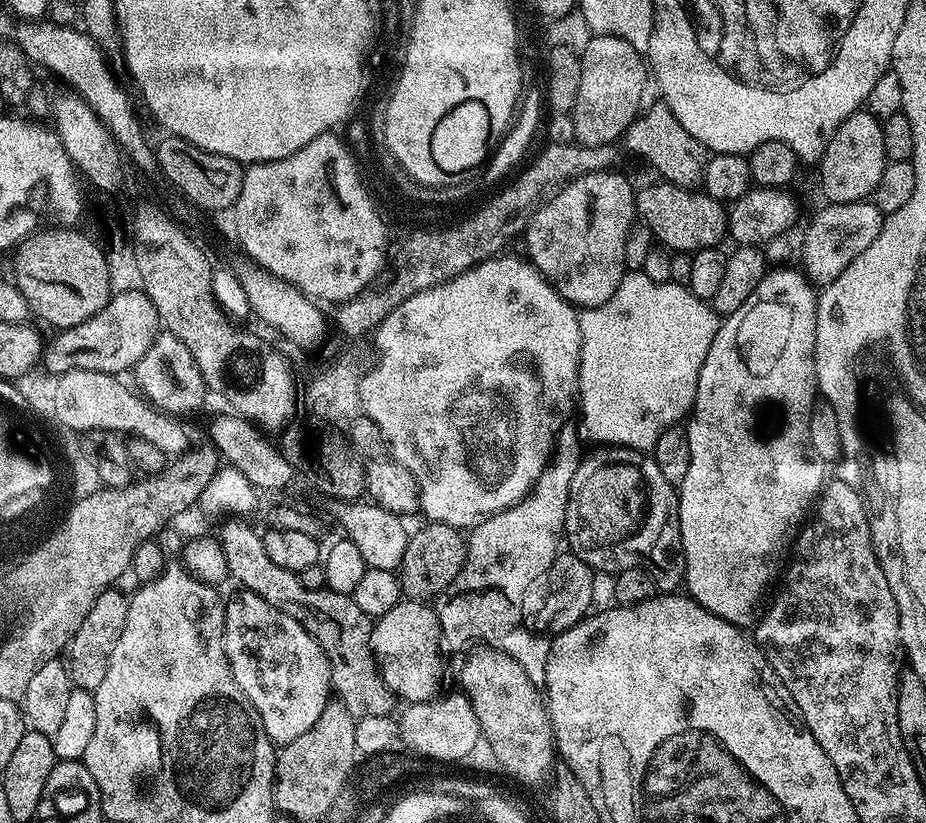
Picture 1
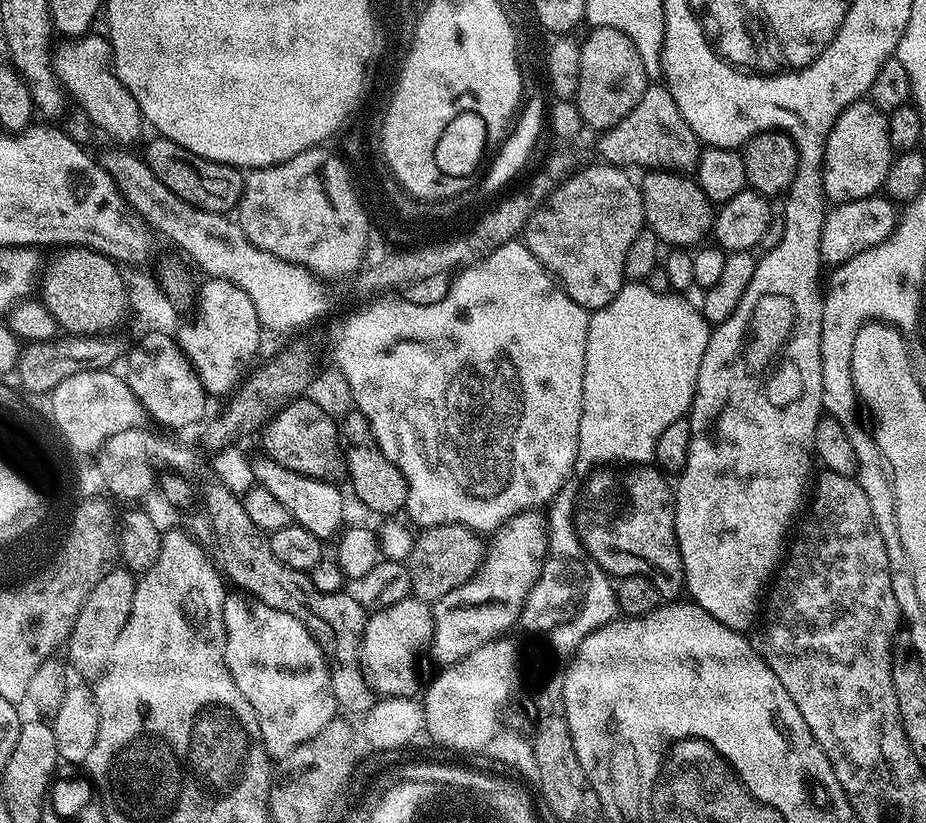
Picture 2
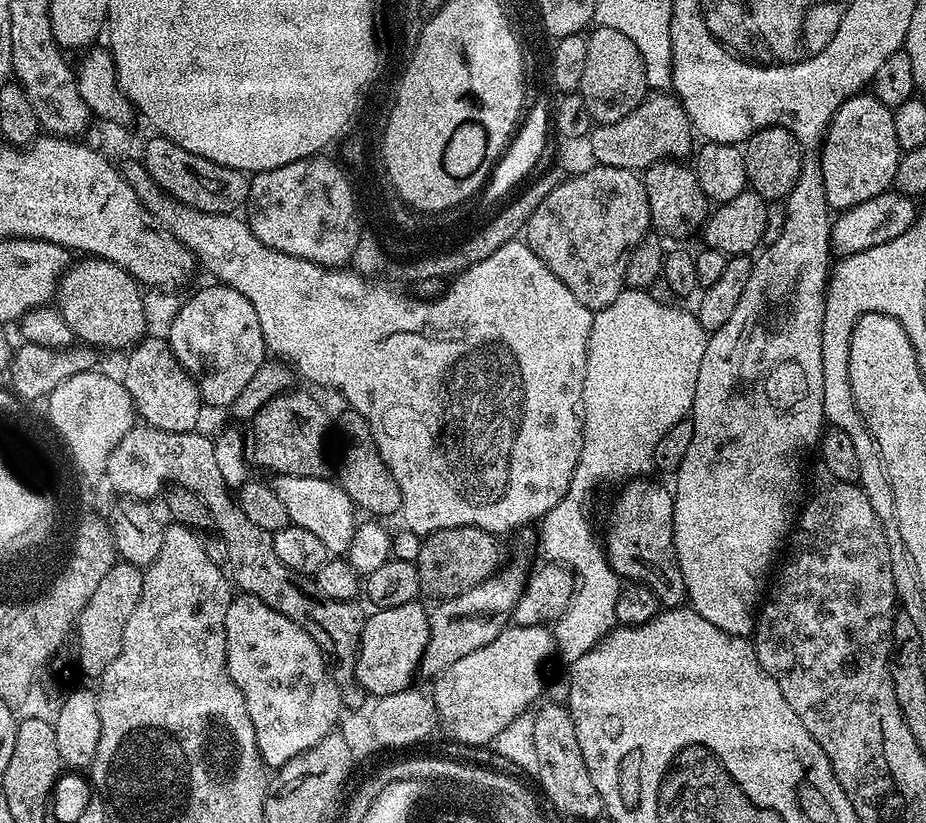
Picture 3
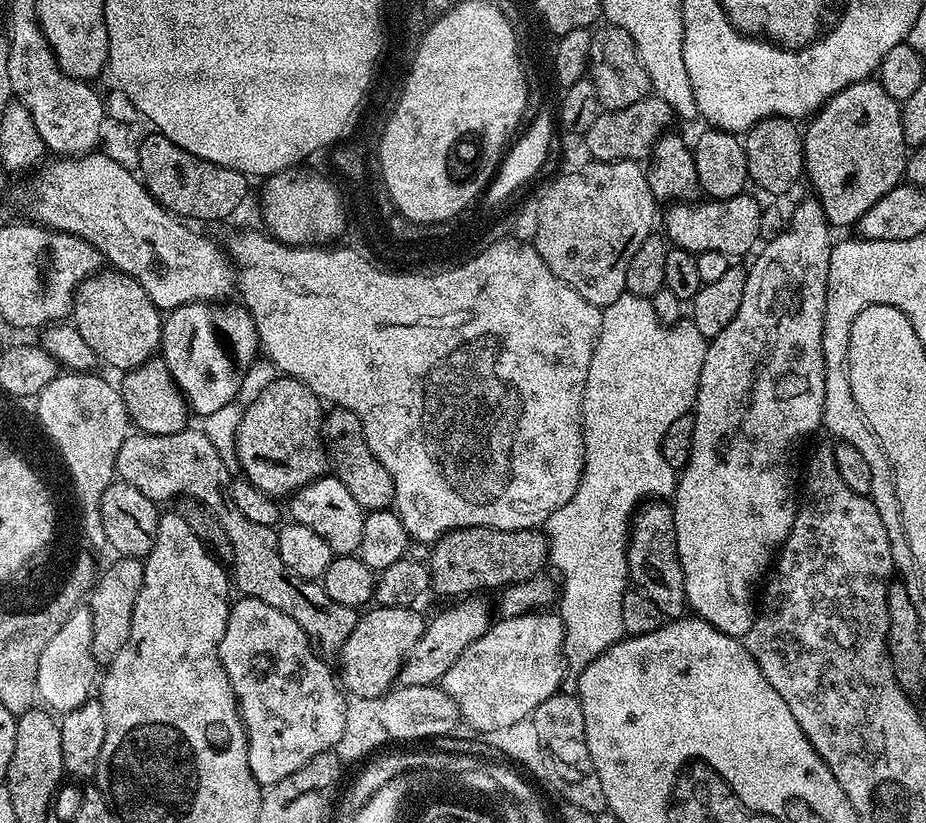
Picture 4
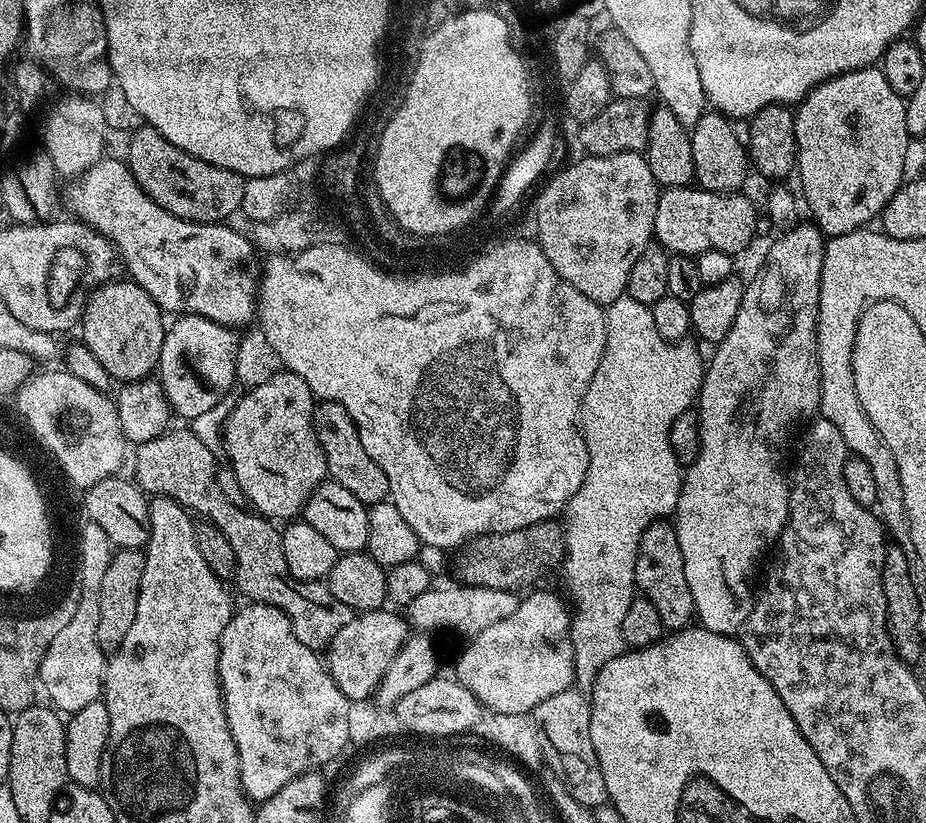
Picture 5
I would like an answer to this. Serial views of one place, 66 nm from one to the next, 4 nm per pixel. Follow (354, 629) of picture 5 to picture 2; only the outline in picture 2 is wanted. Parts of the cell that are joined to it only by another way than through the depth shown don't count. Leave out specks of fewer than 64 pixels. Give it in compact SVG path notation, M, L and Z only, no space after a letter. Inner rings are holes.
M409 598L402 602L394 602L386 610L378 610L367 617L364 626L364 636L360 640L360 665L364 677L373 692L381 697L415 697L416 687L420 684L420 672L416 667L420 664L420 655L425 655L426 649L432 643L434 635L434 618L432 604L426 600Z

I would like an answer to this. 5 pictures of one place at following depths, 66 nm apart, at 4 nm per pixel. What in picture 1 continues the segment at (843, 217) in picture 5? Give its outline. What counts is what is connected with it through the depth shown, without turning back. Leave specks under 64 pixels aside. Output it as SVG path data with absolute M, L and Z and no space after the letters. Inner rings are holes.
M861 110L850 114L830 138L818 165L820 188L829 204L853 204L868 200L882 178L882 170L889 163L886 146L882 142L883 123L871 112Z

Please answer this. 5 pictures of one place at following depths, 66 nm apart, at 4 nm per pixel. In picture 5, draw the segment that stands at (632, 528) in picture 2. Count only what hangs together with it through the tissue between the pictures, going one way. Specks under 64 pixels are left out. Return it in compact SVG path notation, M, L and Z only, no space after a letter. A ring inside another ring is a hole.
M667 519L657 520L640 535L640 553L636 556L636 587L650 602L654 602L654 606L658 606L665 629L679 630L693 623L696 607L690 586L686 586L682 546L678 546L675 523Z

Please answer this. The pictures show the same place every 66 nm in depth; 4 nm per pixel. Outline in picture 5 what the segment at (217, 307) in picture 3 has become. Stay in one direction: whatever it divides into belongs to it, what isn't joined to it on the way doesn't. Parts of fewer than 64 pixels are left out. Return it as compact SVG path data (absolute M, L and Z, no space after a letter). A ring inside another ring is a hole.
M180 314L175 317L176 320L167 325L166 331L164 333L164 341L162 342L162 354L160 355L160 363L158 365L158 379L160 385L162 386L162 390L166 394L166 398L170 402L170 406L172 407L173 413L177 417L180 416L184 419L184 422L191 422L198 418L198 414L206 414L206 410L214 410L214 406L218 406L218 402L222 402L225 396L229 395L233 391L233 386L237 383L236 378L236 355L238 354L239 344L241 337L237 335L233 329L227 328L226 326L222 326L218 322L214 322L210 318L206 318L205 316L189 316L187 314Z

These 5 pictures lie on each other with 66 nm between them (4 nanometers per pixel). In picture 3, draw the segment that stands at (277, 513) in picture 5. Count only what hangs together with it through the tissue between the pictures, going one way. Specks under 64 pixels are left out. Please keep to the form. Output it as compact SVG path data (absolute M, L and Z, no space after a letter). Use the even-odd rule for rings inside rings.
M283 391L260 409L254 420L256 441L250 444L251 463L277 476L324 476L328 468L324 447L328 432L330 436L330 416L328 420L323 406L310 393L294 391Z

